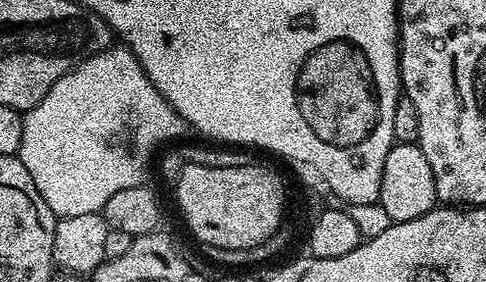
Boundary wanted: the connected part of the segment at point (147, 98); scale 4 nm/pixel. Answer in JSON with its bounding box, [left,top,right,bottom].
[16,47,190,219]

